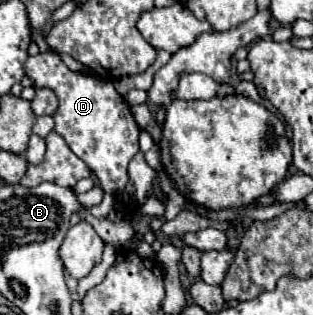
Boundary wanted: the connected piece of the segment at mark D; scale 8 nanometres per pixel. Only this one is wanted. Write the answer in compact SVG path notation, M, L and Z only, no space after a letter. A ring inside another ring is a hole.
M55 52L27 58L25 74L31 78L33 86L45 86L57 94L59 108L53 114L55 132L61 134L73 154L93 170L93 174L99 178L101 188L105 192L123 190L129 182L127 164L139 152L141 132L129 110L127 100L117 94L109 80L97 76L83 76L81 72L69 70L63 64L61 56Z

